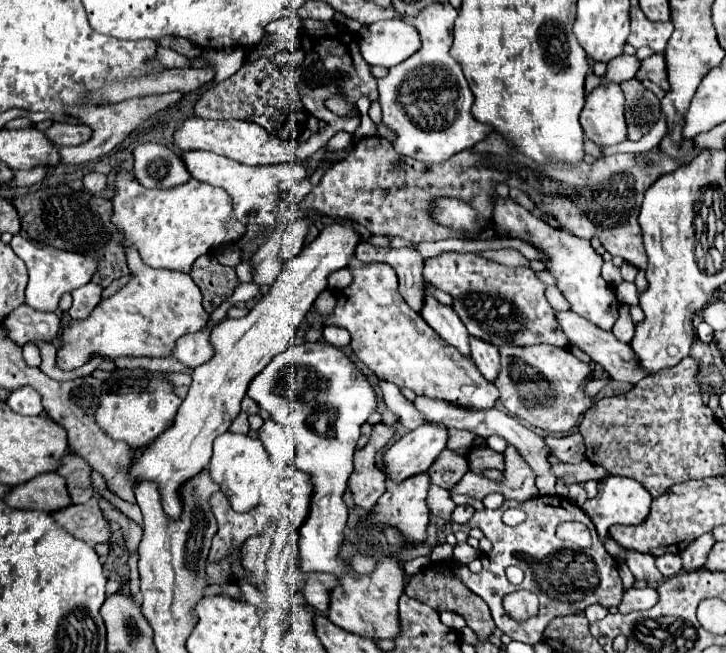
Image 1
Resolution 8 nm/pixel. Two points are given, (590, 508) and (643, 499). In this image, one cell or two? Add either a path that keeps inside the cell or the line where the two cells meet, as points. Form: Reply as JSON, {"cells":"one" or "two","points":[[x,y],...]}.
{"cells":"one","points":[[617,502]]}

